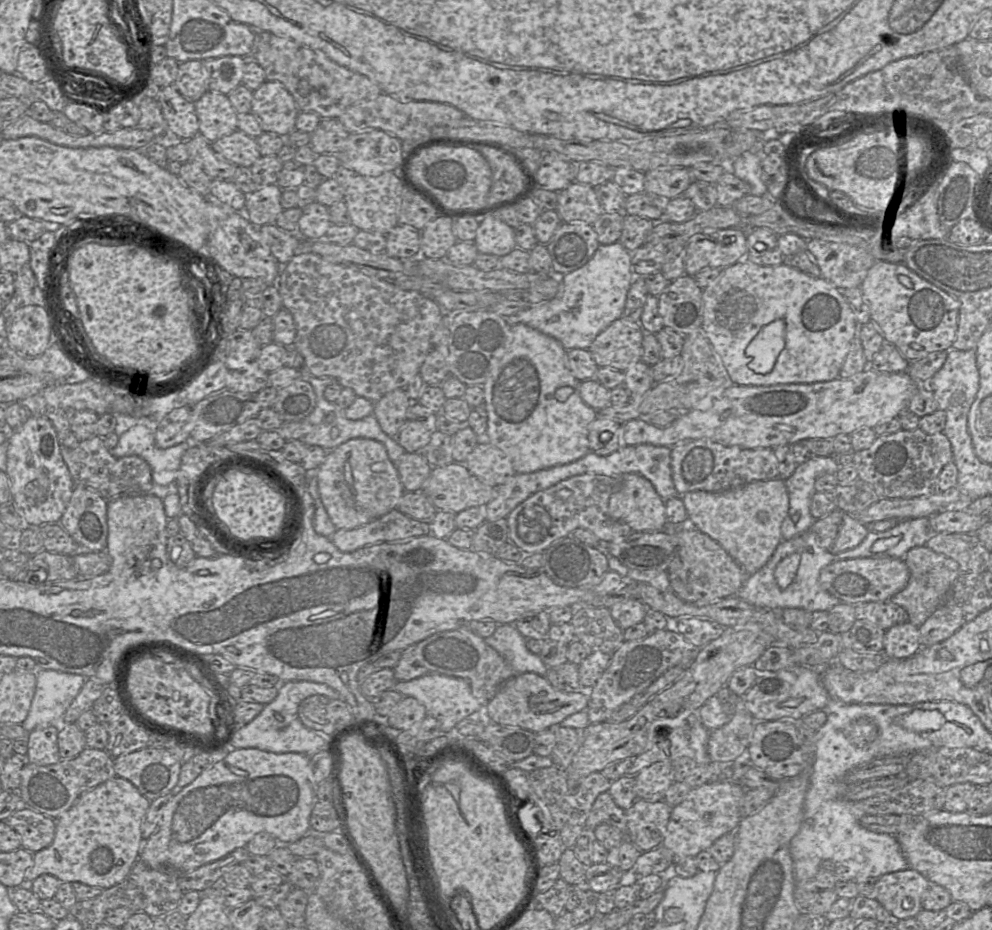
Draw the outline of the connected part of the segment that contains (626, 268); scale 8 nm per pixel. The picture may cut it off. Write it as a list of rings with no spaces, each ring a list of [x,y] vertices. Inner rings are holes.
[[[619,242],[600,244],[585,265],[560,276],[560,289],[552,300],[522,309],[515,315],[513,321],[526,324],[555,338],[566,350],[588,349],[601,331],[623,316],[627,293],[634,278],[630,252]]]

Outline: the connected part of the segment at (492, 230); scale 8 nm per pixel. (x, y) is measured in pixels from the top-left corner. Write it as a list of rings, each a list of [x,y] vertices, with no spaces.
[[[494,214],[480,219],[476,237],[473,241],[479,253],[502,257],[517,247],[512,227]]]

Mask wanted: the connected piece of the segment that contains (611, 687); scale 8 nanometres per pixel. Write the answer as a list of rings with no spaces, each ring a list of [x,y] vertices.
[[[669,628],[651,632],[642,639],[625,640],[612,654],[609,666],[598,681],[587,690],[589,701],[585,711],[590,724],[606,721],[613,711],[630,701],[669,669],[680,666],[685,672],[696,659],[699,650],[675,629]]]

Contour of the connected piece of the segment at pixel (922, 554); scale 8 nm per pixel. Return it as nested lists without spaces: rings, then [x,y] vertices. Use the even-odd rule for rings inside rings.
[[[926,546],[909,550],[902,558],[910,571],[907,586],[891,598],[891,605],[897,604],[909,615],[909,622],[920,627],[945,601],[959,574],[959,564],[943,555],[934,552]]]

